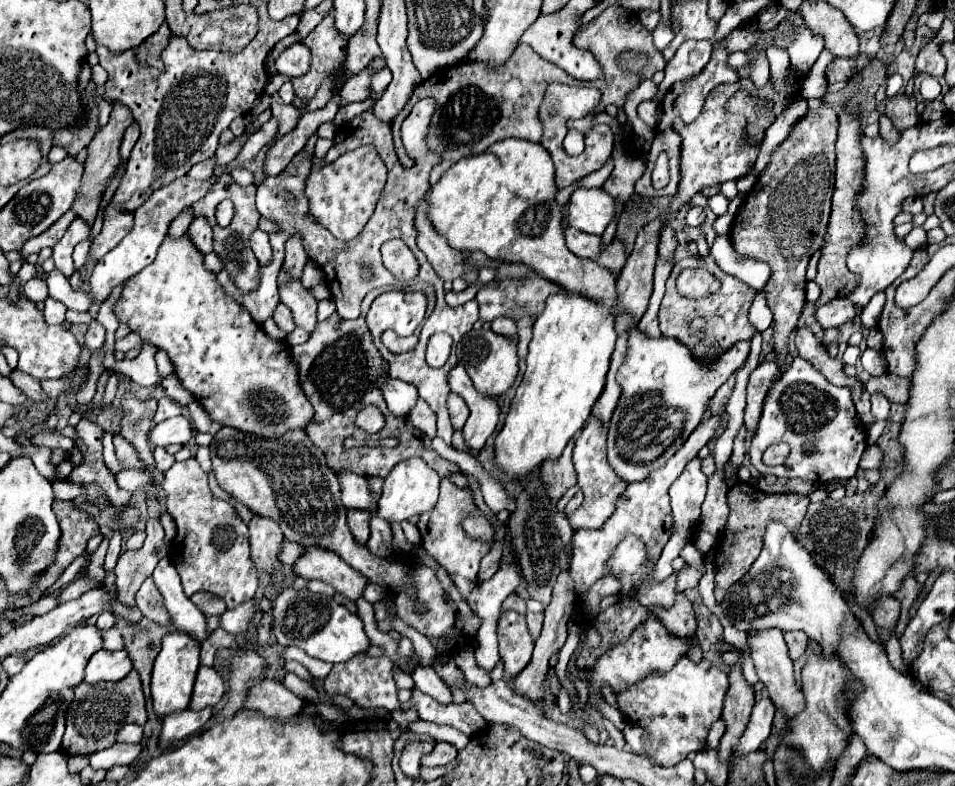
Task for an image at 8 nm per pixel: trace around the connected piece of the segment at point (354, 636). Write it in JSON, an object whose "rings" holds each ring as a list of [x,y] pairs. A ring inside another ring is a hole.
{"rings":[[[282,590],[274,600],[274,634],[280,646],[298,646],[308,656],[340,664],[358,654],[366,654],[370,648],[362,620],[334,598],[318,598],[310,590]]]}

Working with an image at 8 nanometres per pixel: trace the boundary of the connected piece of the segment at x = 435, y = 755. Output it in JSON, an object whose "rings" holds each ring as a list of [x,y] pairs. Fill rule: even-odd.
{"rings":[[[436,742],[436,748],[422,758],[424,766],[444,766],[458,756],[458,750],[448,742]]]}

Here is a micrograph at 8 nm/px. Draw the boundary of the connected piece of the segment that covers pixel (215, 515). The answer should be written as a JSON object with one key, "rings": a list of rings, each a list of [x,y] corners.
{"rings":[[[196,458],[176,462],[160,484],[166,494],[166,508],[178,524],[178,534],[172,540],[172,562],[182,578],[184,594],[206,590],[226,600],[228,610],[244,600],[250,600],[258,586],[256,568],[250,560],[248,526],[240,520],[232,504],[216,500],[208,488],[208,476],[202,472]]]}

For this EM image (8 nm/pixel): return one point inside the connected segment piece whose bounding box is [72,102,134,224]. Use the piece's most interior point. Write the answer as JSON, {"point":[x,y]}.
{"point":[103,158]}

